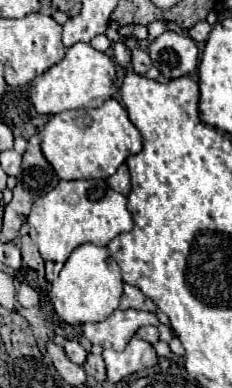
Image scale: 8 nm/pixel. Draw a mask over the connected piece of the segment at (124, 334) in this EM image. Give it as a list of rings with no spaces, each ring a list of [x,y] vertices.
[[[117,309],[113,311],[105,321],[99,323],[85,323],[83,325],[83,335],[93,343],[101,347],[109,347],[115,351],[125,349],[125,345],[135,337],[137,329],[145,325],[158,326],[159,319],[155,313],[141,313],[137,309]]]

